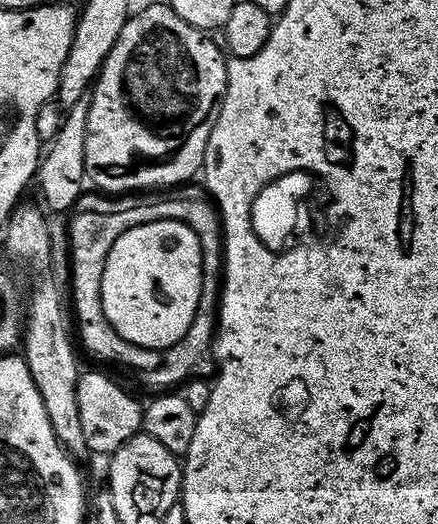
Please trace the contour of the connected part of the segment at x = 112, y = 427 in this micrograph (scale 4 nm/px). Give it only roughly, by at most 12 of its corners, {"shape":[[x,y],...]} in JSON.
{"shape":[[101,371],[77,381],[86,449],[113,452],[142,430],[142,400]]}

